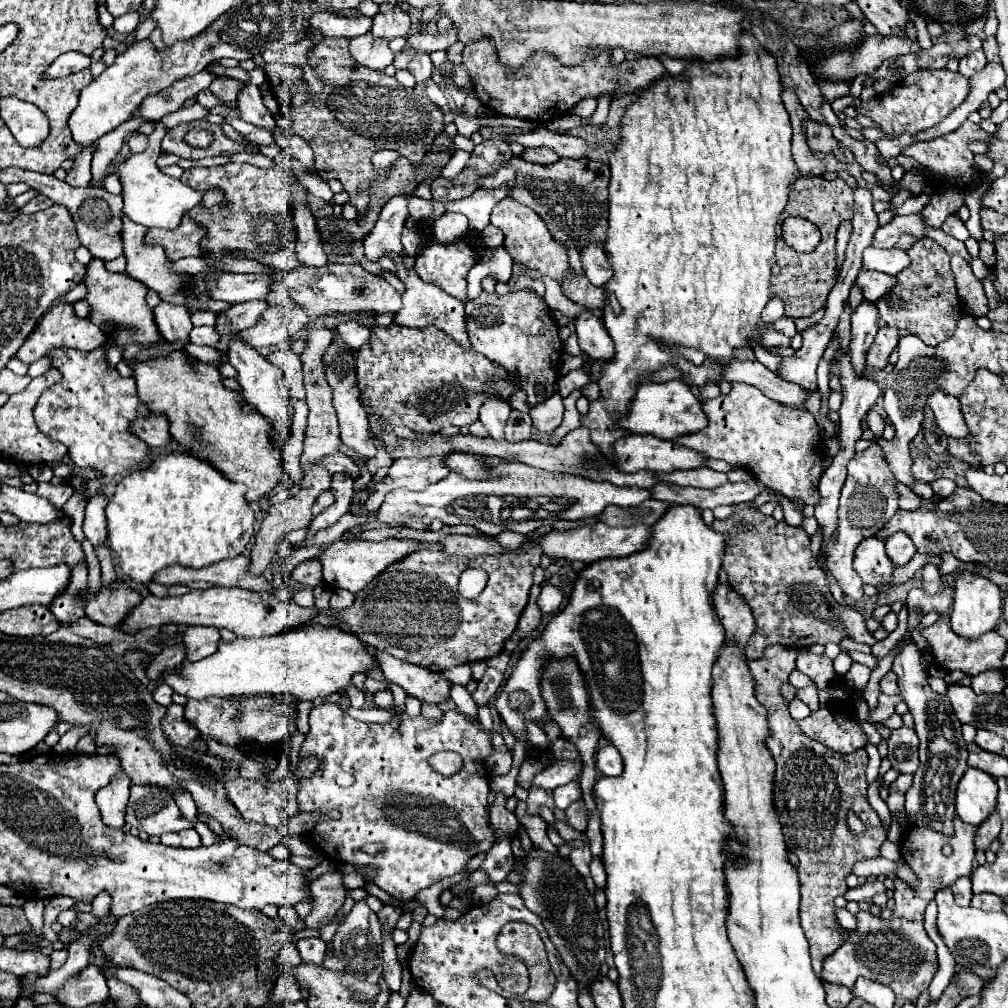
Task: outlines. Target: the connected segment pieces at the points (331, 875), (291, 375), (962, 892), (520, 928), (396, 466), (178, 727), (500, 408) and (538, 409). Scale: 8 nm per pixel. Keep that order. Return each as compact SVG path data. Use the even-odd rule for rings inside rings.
M326 872L310 884L312 909L306 916L306 928L322 928L330 924L346 900L340 872Z
M272 350L268 354L268 360L276 364L284 372L284 382L290 388L290 394L296 398L304 398L304 386L302 386L302 360L300 356L292 354L290 350Z
M962 876L960 880L956 880L950 888L954 892L954 898L956 898L956 904L958 906L970 906L970 900L972 900L972 884L970 884L970 878L968 876Z
M524 922L506 924L498 934L498 948L504 954L522 956L522 962L528 968L530 988L528 992L524 992L524 996L518 998L530 1002L544 1002L552 994L556 978L550 970L544 942L536 934L536 928Z
M414 456L394 460L388 474L376 484L376 494L370 494L370 498L366 500L366 508L374 512L392 488L424 490L426 486L442 480L450 474L444 460L446 456Z
M180 704L168 706L168 712L162 718L162 730L172 744L180 744L180 746L188 746L188 748L190 748L192 740L198 736L196 728L192 728L192 724L188 724L188 720L184 720L184 706L180 706Z
M490 398L480 408L480 422L488 430L488 436L494 440L504 440L504 428L510 414L510 404L500 398Z
M554 394L552 398L548 398L542 404L536 404L530 412L534 428L540 432L556 430L562 422L562 414L564 414L564 402L562 402L560 394Z

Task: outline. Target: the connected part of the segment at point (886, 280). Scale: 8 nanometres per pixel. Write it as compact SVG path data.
M862 268L854 280L854 286L858 286L862 290L866 300L876 302L888 288L892 288L894 280L896 280L894 276L888 276L882 272L870 272L870 270Z

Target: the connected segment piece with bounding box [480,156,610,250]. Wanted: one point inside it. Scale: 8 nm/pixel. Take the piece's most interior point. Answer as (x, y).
(571, 196)

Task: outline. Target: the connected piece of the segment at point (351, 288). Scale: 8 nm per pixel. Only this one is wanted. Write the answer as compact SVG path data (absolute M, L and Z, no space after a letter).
M326 264L322 268L300 266L284 276L288 296L302 304L308 314L318 316L324 312L374 312L396 314L402 308L402 294L394 290L386 280L366 272L360 264Z

